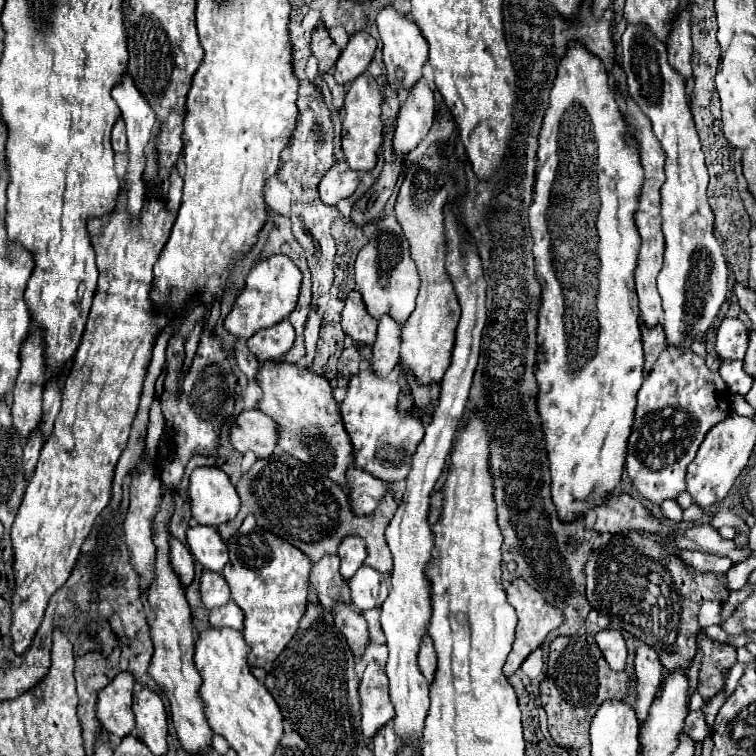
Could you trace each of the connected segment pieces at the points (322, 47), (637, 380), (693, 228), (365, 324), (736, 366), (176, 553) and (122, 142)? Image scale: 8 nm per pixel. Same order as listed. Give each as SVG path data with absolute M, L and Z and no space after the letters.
M318 22L316 28L312 30L312 54L318 60L320 74L328 72L340 56L340 48L334 44L334 40L330 38L330 34L322 22Z
M582 44L578 48L570 48L566 52L564 60L558 66L558 76L554 80L554 88L550 92L550 106L544 116L542 132L540 132L540 152L538 152L538 164L536 164L536 184L534 184L534 200L528 210L530 220L530 234L534 238L532 254L536 262L536 276L542 288L542 302L538 312L538 328L536 328L536 340L538 340L538 354L536 354L536 382L538 382L538 416L542 422L546 452L548 452L548 464L550 464L550 494L552 502L558 510L558 518L562 522L574 522L580 516L584 516L588 510L604 504L608 496L614 492L614 488L622 480L624 460L626 460L626 444L628 436L632 432L634 422L634 408L636 408L636 394L642 386L642 364L644 364L644 352L642 352L642 340L640 340L640 308L638 308L638 296L634 292L634 268L640 248L638 230L634 224L634 212L638 208L638 194L640 186L644 182L644 172L640 166L638 146L632 140L632 136L626 132L626 122L618 110L614 90L608 84L608 72L604 70L602 62L590 54Z
M628 26L622 34L622 68L628 74L628 92L640 106L640 110L652 120L652 128L656 138L660 140L666 152L666 182L660 188L662 194L662 232L666 238L664 266L658 274L658 292L662 296L664 308L664 330L668 344L682 344L682 348L690 348L692 340L704 336L704 332L714 324L714 318L726 300L728 292L728 266L722 256L722 248L714 238L714 214L708 204L706 188L708 188L708 172L704 166L704 152L700 148L700 140L696 134L696 126L692 120L690 106L686 102L686 84L682 76L678 76L666 58L666 46L660 40L654 40L646 28Z
M352 290L346 298L346 306L342 310L342 330L356 346L372 346L376 340L376 320L368 316L366 306L356 290Z
M722 360L720 368L718 368L722 380L728 386L730 394L746 394L752 386L752 378L746 376L746 370L742 368L742 360Z
M170 538L170 564L182 586L188 586L194 580L194 558L190 550L176 538Z
M122 118L116 122L116 126L114 126L114 130L112 130L112 146L114 146L114 152L116 152L116 154L124 154L124 152L128 150L126 130L124 130Z

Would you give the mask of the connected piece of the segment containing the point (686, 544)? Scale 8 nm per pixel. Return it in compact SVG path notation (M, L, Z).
M712 526L688 528L684 534L678 534L676 544L680 550L698 550L716 556L728 556L732 562L742 562L752 556L750 546L738 546L732 540L724 540Z

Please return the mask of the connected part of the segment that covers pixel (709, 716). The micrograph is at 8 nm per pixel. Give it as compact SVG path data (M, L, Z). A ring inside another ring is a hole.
M720 692L710 704L706 704L704 706L704 714L706 714L706 723L709 727L709 730L712 731L712 726L714 725L714 718L716 718L716 714L718 714L718 710L722 708L722 704L724 704L724 692Z

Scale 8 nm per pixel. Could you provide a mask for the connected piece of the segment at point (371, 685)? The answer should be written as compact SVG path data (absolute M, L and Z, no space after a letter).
M370 662L360 682L360 704L362 704L362 734L370 744L376 732L394 718L394 706L390 704L386 674L378 662Z

